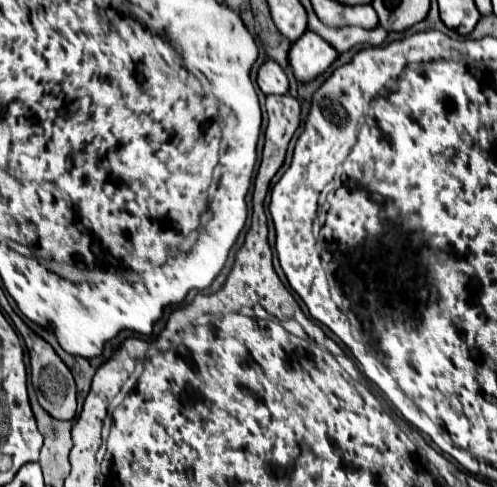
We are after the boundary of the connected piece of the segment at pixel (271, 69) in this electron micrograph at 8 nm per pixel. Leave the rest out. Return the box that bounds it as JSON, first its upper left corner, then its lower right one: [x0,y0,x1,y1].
[257,59,289,95]

